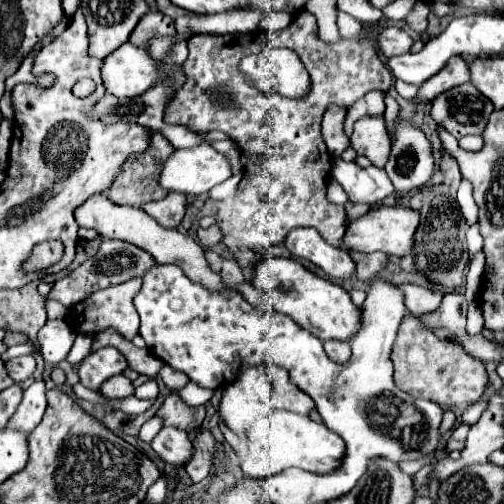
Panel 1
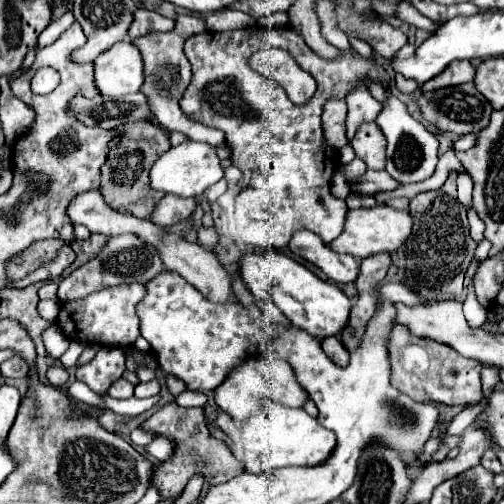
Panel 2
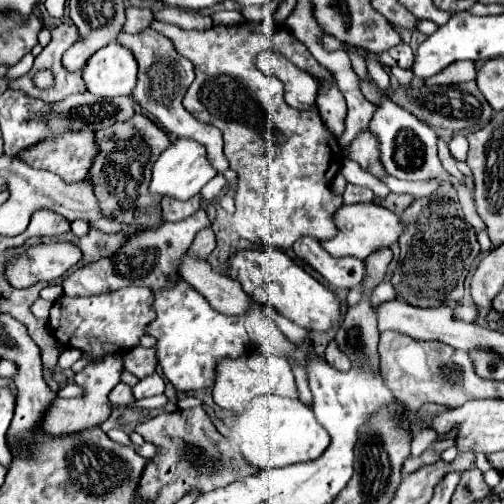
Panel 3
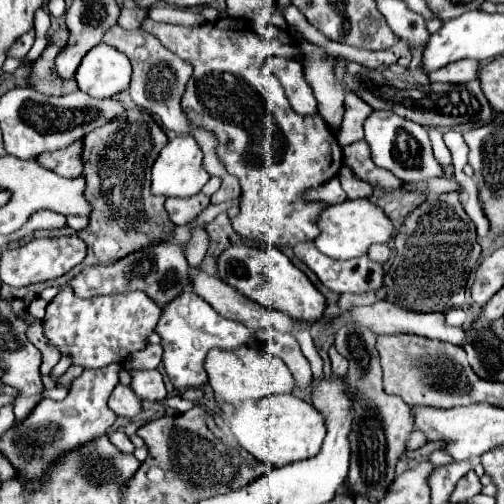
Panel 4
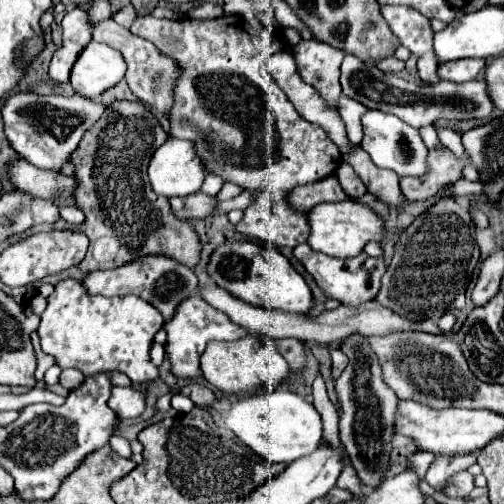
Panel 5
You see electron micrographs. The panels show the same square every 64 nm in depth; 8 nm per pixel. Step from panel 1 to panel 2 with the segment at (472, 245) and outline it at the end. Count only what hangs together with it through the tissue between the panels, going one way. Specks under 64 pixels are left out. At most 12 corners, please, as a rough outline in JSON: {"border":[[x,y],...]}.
{"border":[[474,210],[468,212],[470,234],[478,244],[482,242],[484,222]]}

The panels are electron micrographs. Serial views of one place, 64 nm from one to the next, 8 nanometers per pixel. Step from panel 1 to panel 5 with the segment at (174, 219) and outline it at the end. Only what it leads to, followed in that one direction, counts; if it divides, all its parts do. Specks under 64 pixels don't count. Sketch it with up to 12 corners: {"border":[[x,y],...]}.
{"border":[[196,192],[170,198],[180,220],[206,218],[216,198]]}

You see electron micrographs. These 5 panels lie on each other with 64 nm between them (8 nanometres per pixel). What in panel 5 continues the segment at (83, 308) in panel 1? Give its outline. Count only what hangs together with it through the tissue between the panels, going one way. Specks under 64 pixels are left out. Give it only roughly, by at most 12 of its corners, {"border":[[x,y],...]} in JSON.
{"border":[[58,282],[40,316],[44,352],[84,376],[158,380],[164,324],[140,296]]}

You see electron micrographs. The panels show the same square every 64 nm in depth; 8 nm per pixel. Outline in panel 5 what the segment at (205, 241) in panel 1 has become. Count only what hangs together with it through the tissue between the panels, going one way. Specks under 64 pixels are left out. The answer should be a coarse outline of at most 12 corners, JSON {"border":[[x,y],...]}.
{"border":[[112,102],[72,152],[72,228],[90,248],[56,284],[150,252],[198,264],[200,236],[154,194],[168,134],[144,104]]}

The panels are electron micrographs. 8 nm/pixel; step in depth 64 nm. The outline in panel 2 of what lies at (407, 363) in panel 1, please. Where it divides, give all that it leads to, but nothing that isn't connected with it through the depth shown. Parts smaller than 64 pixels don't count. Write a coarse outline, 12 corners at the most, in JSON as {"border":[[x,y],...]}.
{"border":[[396,326],[392,386],[416,402],[482,400],[482,364]]}

